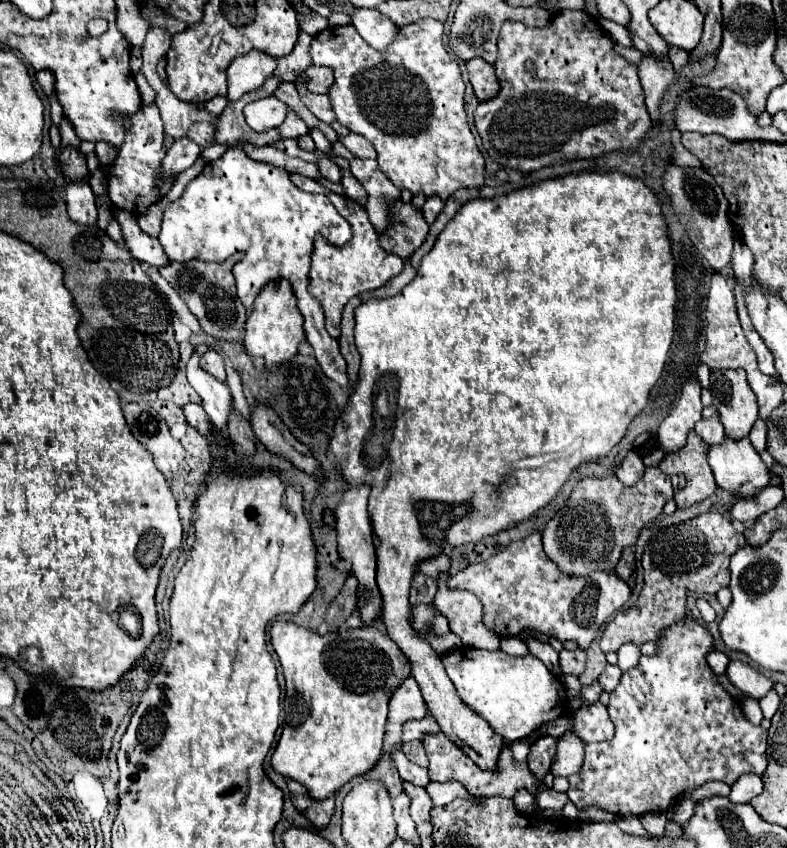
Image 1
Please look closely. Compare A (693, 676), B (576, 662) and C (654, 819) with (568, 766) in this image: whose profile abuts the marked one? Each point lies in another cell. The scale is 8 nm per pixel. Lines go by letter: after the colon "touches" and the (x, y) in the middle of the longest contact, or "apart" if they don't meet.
A: touches (582, 764)
B: apart
C: apart

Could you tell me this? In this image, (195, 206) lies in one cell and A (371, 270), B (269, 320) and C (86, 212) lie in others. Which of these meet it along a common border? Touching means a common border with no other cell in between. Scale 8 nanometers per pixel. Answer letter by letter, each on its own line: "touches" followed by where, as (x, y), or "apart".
A: touches (332, 205)
B: touches (293, 294)
C: apart

